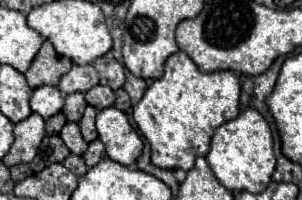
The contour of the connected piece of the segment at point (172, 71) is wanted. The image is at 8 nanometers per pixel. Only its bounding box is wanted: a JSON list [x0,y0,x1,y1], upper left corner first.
[133,51,239,171]

